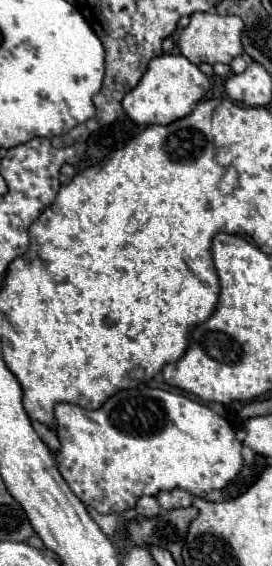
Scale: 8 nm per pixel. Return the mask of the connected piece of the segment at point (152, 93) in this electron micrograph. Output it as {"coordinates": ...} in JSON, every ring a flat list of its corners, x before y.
{"coordinates":[[163,54,147,64,139,84,123,98,123,110,135,124,171,124,181,116,187,116,195,104,209,90,207,76,181,54]]}

